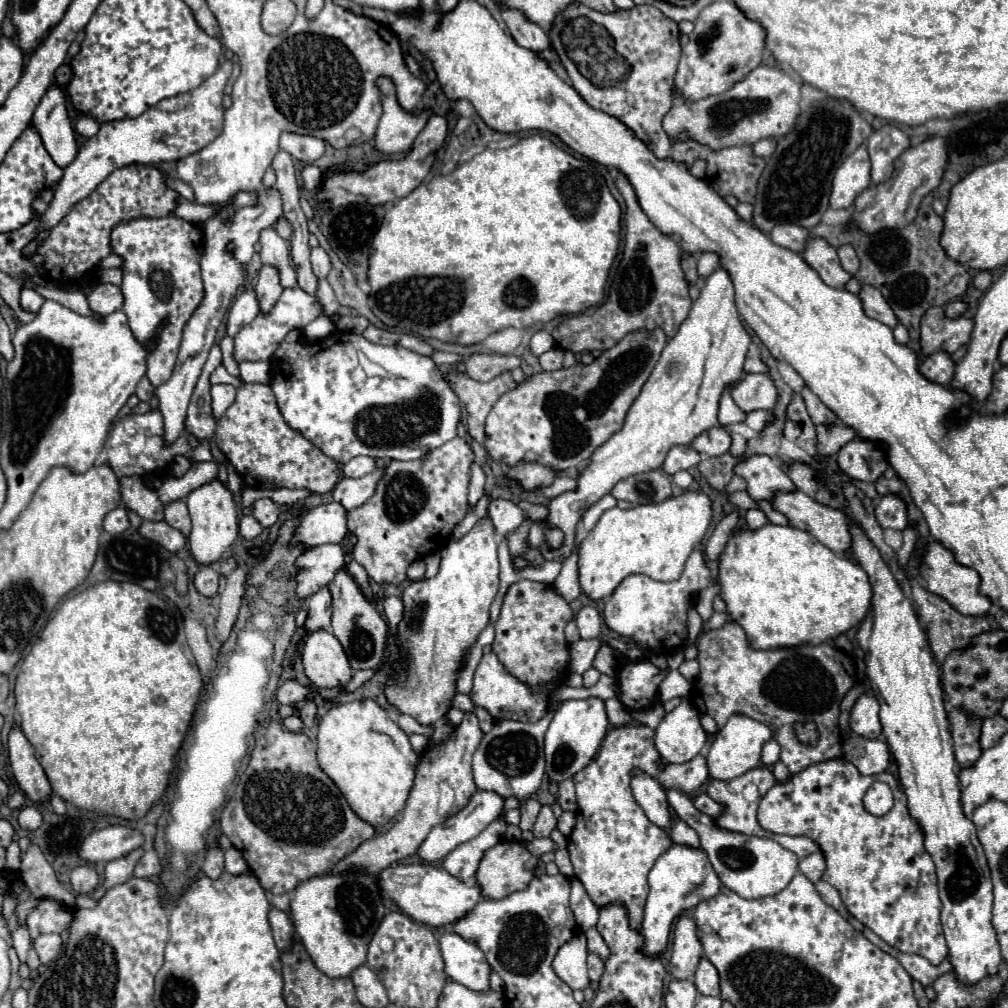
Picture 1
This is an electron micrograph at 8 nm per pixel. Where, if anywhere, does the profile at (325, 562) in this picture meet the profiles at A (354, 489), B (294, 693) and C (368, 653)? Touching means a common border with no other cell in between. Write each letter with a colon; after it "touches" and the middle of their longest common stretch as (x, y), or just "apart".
A: apart
B: apart
C: touches (334, 575)

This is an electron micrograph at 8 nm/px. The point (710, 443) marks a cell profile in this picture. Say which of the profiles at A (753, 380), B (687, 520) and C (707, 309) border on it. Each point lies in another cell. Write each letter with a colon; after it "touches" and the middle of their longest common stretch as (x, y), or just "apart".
A: apart
B: apart
C: touches (703, 431)

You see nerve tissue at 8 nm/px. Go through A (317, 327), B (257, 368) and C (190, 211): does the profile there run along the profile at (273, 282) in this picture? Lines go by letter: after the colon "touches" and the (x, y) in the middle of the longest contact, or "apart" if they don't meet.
A: apart
B: apart
C: apart

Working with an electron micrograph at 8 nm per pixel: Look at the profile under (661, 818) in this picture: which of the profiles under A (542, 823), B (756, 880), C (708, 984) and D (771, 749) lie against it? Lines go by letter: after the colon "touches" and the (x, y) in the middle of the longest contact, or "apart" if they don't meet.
A: apart
B: touches (668, 801)
C: apart
D: apart

